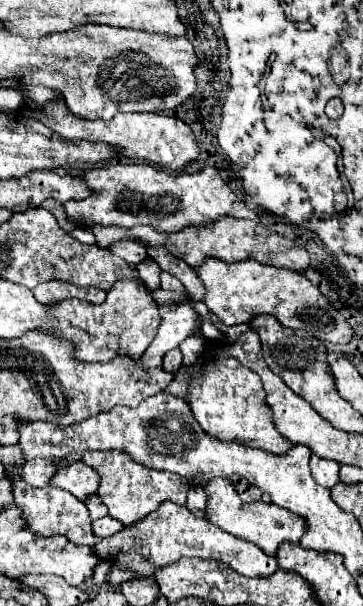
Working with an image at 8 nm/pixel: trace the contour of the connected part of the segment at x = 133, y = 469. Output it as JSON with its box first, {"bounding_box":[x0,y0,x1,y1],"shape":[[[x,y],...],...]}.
{"bounding_box":[84,451,190,525],"shape":[[[86,451],[84,463],[90,465],[100,475],[98,495],[106,503],[108,513],[118,521],[122,521],[124,525],[134,525],[142,517],[148,517],[154,509],[158,509],[162,501],[172,501],[176,505],[186,503],[186,493],[190,489],[190,483],[186,479],[182,479],[176,473],[148,469],[136,463],[124,451]]]}

